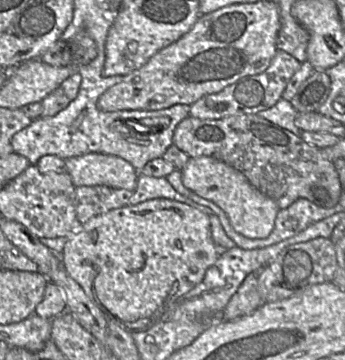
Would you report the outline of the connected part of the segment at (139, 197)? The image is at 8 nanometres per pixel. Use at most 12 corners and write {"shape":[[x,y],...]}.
{"shape":[[138,172],[137,187],[128,205],[157,198],[196,207],[178,193],[166,177]]}

